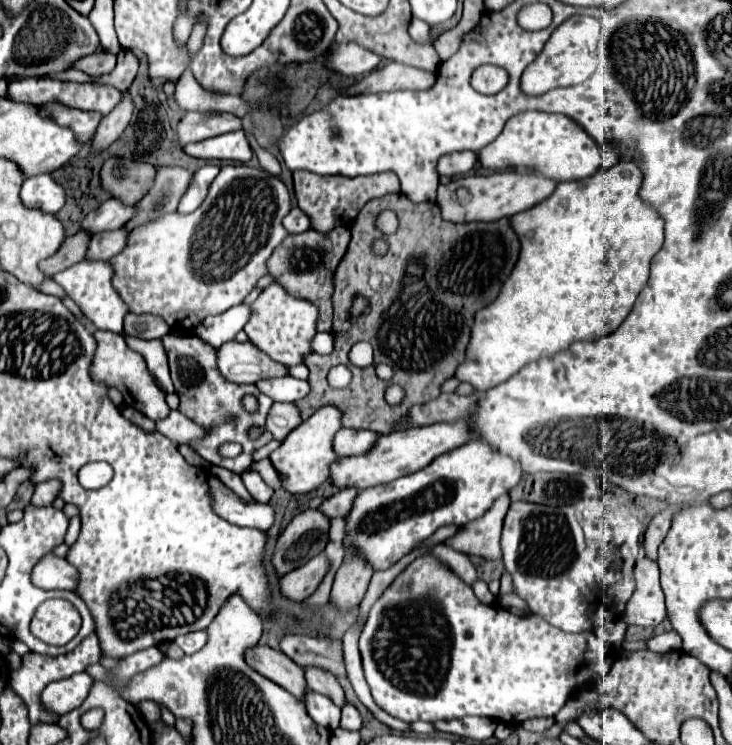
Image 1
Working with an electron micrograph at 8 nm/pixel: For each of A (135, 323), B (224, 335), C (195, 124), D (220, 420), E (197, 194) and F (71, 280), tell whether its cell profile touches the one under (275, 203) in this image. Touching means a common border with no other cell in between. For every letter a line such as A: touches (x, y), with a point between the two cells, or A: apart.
A: touches (157, 315)
B: touches (216, 314)
C: apart
D: touches (182, 332)
E: touches (204, 197)
F: touches (116, 287)

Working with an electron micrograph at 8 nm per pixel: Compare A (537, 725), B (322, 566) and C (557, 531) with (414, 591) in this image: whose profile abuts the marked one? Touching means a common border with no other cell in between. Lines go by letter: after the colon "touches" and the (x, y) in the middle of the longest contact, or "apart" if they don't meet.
A: touches (536, 717)
B: apart
C: touches (558, 627)

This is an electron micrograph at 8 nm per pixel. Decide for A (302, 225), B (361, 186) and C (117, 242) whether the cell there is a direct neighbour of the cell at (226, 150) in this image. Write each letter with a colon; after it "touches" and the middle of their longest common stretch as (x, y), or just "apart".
A: apart
B: apart
C: apart

